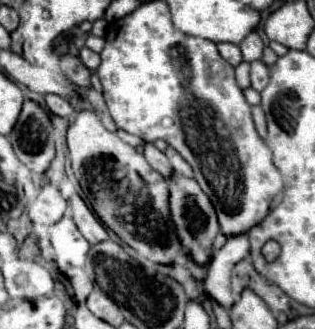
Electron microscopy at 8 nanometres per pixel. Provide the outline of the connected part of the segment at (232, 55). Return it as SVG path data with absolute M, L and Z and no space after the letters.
M223 42L223 44L217 44L217 50L219 50L219 54L221 54L231 66L239 66L239 64L243 62L243 56L241 56L241 50L239 50L237 44L227 44L227 42Z

